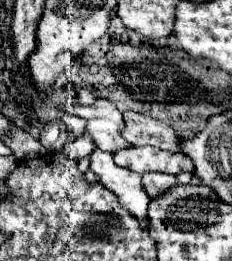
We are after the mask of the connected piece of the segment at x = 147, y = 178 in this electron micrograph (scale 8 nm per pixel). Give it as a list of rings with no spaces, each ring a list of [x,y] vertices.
[[[159,171],[143,173],[141,181],[143,181],[143,187],[149,193],[149,197],[161,195],[161,191],[167,191],[167,189],[179,185],[179,177],[177,175],[167,175],[167,173],[159,173]]]

